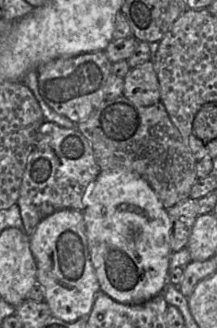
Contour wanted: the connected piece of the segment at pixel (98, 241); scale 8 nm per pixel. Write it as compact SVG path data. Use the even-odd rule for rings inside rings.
M121 167L101 170L83 195L83 217L89 254L101 291L113 300L139 305L162 293L169 276L171 223L157 194L140 175Z

